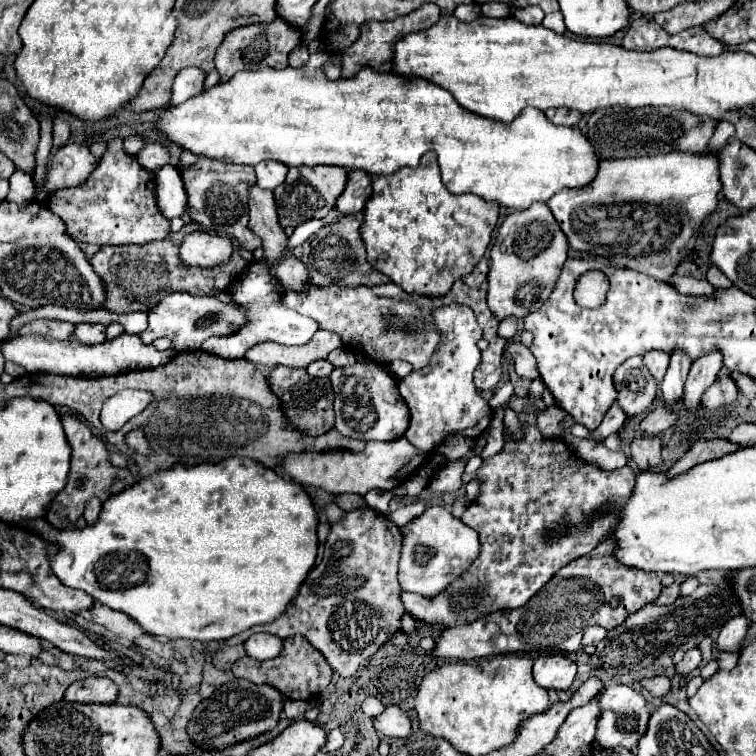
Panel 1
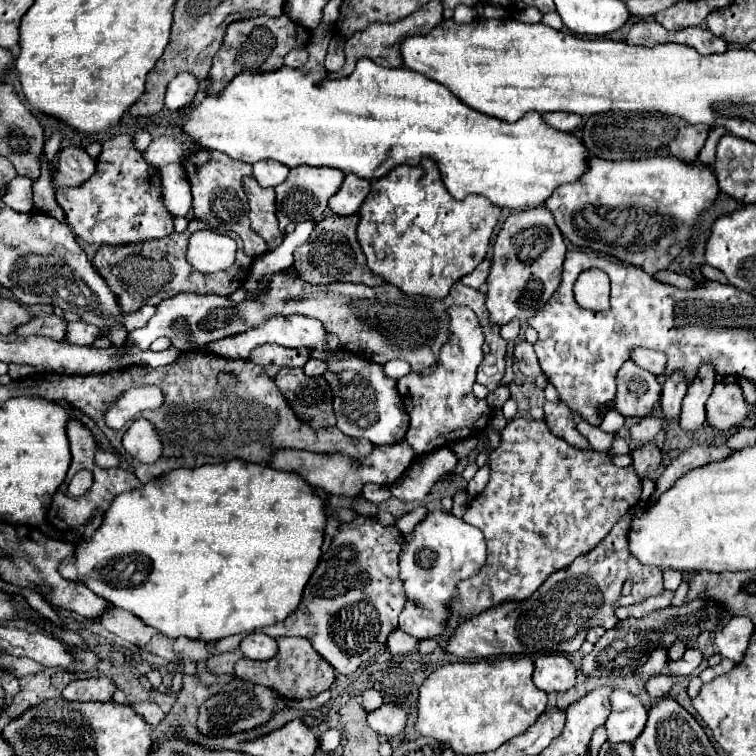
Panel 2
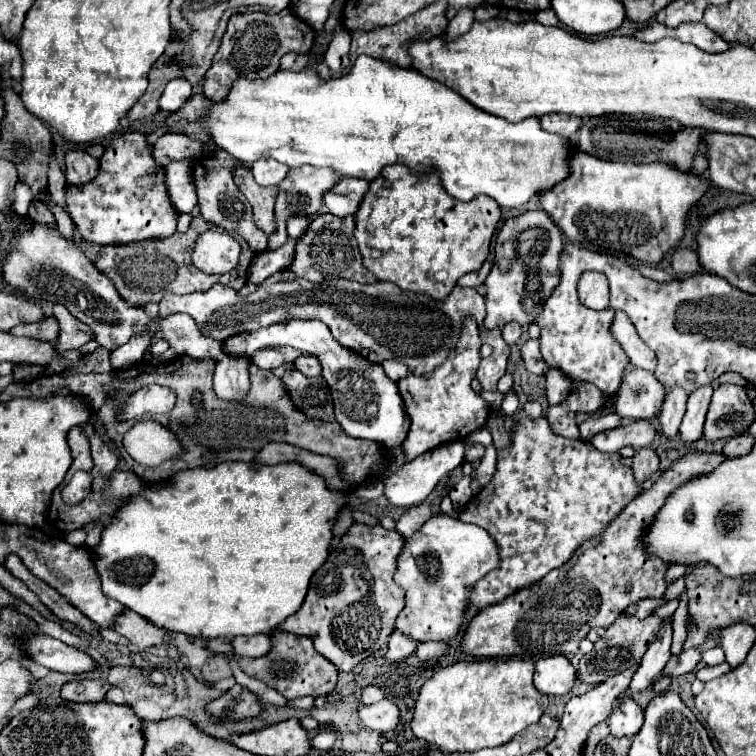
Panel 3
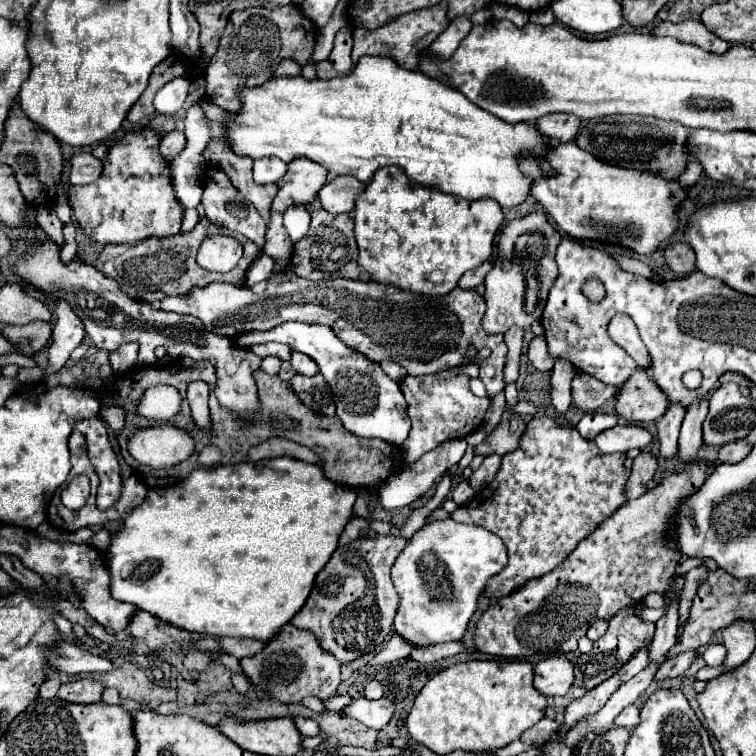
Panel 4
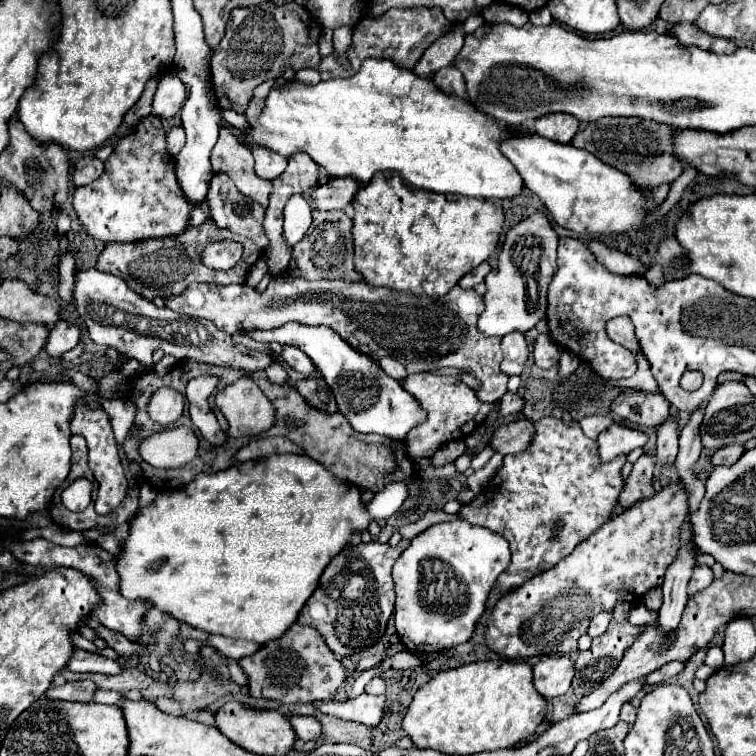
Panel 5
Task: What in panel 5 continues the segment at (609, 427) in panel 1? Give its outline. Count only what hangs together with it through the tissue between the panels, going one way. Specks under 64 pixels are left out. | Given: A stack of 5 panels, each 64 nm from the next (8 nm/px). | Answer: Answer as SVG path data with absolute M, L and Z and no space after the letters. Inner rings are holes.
M586 416L580 420L580 428L584 432L584 436L596 440L600 432L604 432L614 420L610 416Z

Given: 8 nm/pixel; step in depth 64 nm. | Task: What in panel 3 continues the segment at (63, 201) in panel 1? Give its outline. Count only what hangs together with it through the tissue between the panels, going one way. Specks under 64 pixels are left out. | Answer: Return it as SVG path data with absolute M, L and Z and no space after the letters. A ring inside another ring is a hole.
M126 132L114 138L100 158L100 174L96 176L96 180L84 186L68 186L66 204L68 214L74 220L82 238L96 244L130 244L148 238L168 238L176 232L178 224L178 212L168 198L164 174L160 170L160 164L152 156L152 144L148 142L148 136L140 132Z

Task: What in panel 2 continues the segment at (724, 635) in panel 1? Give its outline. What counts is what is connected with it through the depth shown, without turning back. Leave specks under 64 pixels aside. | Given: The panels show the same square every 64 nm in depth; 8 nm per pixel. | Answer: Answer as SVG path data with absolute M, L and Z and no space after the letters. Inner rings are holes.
M744 616L730 618L730 622L724 624L724 628L716 634L714 642L716 642L718 652L724 658L738 664L744 658L752 632L754 632L754 624L748 618L744 618Z

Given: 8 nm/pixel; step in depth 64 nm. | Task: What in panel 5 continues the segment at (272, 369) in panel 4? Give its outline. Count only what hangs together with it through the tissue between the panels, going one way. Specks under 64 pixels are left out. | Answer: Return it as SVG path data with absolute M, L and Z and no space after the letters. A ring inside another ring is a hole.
M278 362L272 364L272 368L266 370L266 376L268 376L268 380L270 380L272 384L288 384L288 374L286 374L284 366L278 364Z

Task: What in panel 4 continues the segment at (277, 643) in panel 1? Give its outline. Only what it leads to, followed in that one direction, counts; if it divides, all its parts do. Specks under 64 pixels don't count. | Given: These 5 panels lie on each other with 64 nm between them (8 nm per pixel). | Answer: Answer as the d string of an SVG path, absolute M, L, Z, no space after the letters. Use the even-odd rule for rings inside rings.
M216 638L216 640L226 654L236 656L238 660L246 656L254 656L256 652L260 652L260 648L264 648L264 642L252 638Z

